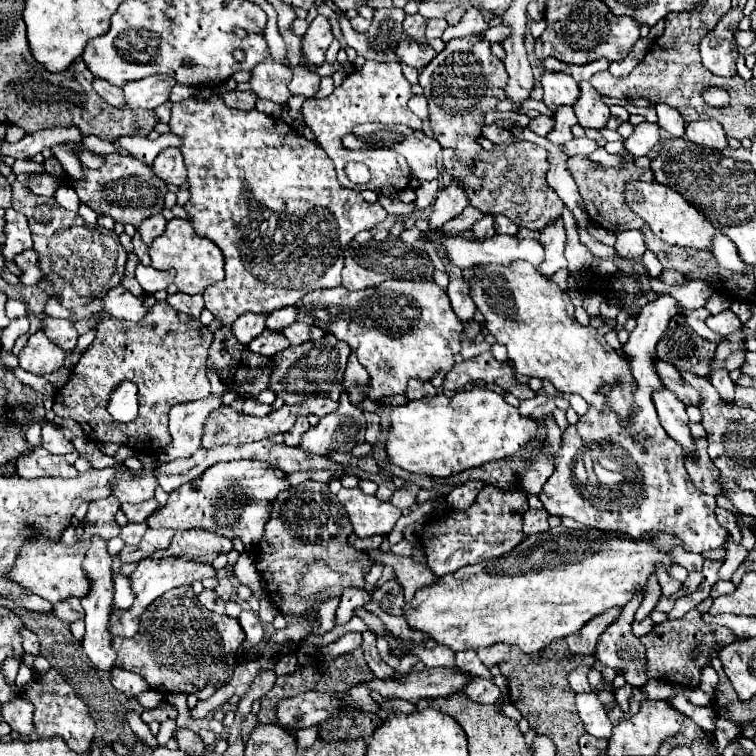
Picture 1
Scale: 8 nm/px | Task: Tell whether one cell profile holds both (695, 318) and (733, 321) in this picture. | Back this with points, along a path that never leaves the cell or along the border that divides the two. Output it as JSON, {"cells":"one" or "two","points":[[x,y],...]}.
{"cells":"two","points":[[711,314],[706,319],[705,324],[714,333],[721,335],[723,338]]}

